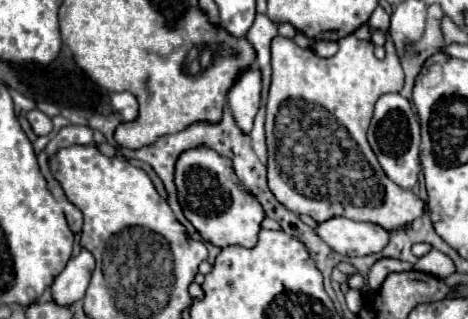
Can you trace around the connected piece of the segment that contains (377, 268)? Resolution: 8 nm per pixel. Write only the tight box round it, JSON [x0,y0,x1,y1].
[368,260,414,290]

